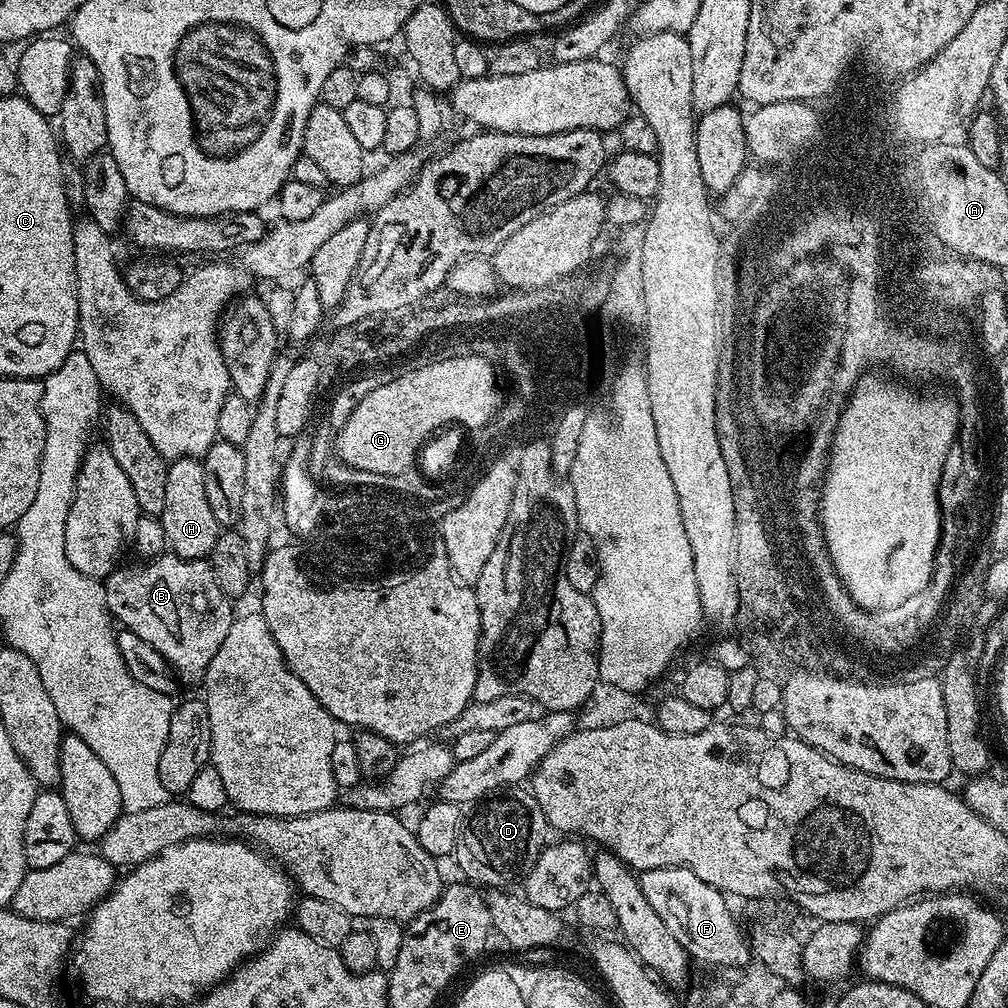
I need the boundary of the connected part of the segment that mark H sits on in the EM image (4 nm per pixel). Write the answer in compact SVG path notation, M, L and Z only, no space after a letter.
M183 456L181 460L169 463L166 474L166 503L162 505L162 514L158 519L165 531L165 542L171 555L181 556L183 560L211 557L222 525L218 518L214 518L214 510L210 510L210 501L206 498L206 470L197 457Z

